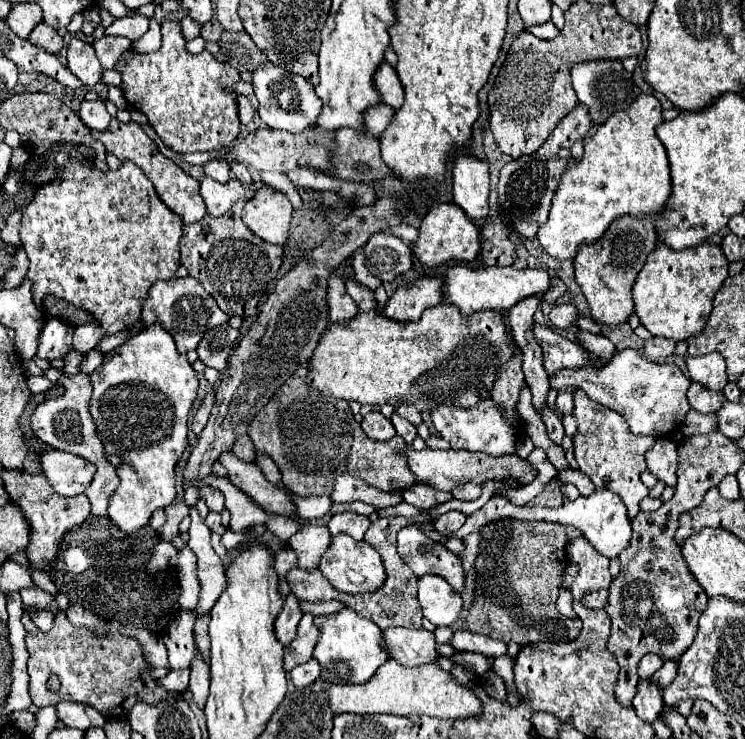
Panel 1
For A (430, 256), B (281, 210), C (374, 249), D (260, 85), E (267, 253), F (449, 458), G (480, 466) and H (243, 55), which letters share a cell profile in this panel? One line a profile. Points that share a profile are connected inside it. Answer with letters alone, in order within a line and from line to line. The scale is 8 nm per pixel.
A
B
C
D
E
F G
H

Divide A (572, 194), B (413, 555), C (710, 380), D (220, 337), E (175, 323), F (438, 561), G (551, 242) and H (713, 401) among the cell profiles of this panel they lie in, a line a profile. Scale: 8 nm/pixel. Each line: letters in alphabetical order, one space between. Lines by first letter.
A G
B F
C
D
E
H

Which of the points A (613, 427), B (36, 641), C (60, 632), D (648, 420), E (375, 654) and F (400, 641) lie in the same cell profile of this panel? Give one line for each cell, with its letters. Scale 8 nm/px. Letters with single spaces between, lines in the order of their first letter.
A
B C
D
E
F

